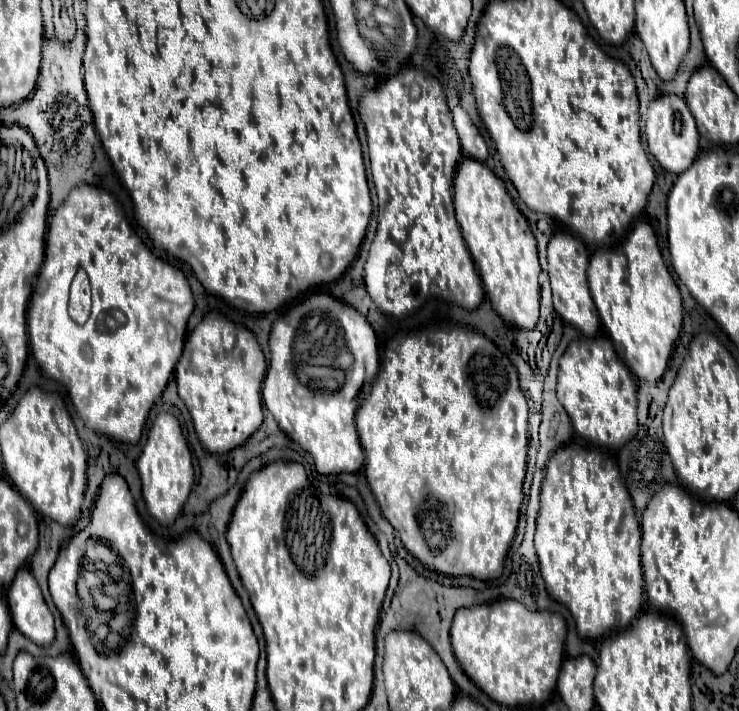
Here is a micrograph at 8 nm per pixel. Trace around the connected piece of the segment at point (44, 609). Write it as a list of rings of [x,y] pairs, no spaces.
[[[28,569],[16,573],[6,599],[16,629],[32,643],[50,647],[54,641],[54,617]]]

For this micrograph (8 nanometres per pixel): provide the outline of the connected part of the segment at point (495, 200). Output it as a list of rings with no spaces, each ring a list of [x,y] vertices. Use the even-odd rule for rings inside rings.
[[[466,157],[454,177],[454,209],[492,309],[510,325],[534,329],[540,299],[536,239],[524,215],[514,207],[504,183],[484,163]]]

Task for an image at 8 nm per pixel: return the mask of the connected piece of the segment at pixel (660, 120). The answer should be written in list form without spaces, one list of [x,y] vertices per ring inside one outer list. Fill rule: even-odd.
[[[658,95],[654,101],[648,105],[648,115],[646,115],[646,139],[648,139],[648,149],[654,155],[654,159],[670,173],[678,175],[698,155],[698,129],[694,123],[694,117],[686,105],[686,101],[678,95]],[[678,125],[678,129],[676,129]]]

